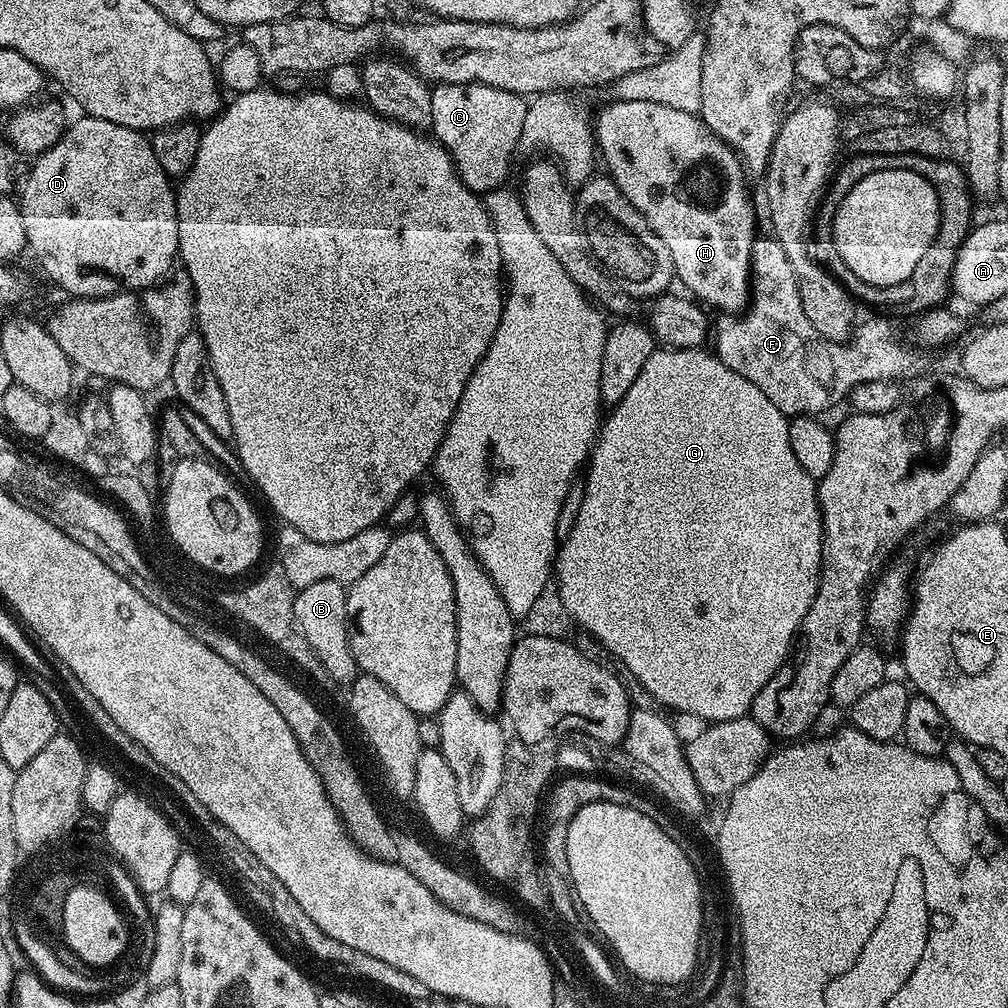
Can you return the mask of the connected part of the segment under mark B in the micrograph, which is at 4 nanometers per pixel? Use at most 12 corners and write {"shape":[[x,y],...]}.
{"shape":[[323,580],[294,595],[294,618],[315,663],[350,686],[348,588]]}

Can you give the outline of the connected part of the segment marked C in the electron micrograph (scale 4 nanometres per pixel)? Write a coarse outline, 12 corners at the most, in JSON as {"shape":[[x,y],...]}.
{"shape":[[482,83],[432,88],[431,133],[457,176],[497,191],[525,97]]}

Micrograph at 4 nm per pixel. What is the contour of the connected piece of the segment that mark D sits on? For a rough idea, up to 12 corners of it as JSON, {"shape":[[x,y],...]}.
{"shape":[[81,115],[31,161],[27,247],[72,298],[178,260],[143,132]]}

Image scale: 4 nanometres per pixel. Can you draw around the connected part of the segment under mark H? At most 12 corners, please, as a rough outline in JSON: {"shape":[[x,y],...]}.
{"shape":[[614,100],[607,175],[709,309],[750,303],[756,208],[697,114]]}

